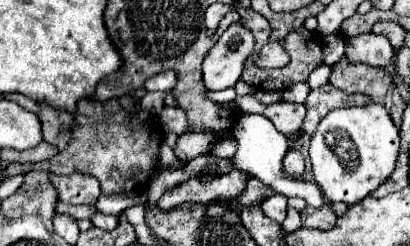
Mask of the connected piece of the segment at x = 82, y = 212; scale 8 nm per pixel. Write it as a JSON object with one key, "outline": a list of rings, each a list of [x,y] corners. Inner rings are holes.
{"outline":[[[61,201],[57,203],[56,211],[57,214],[65,213],[77,220],[82,220],[82,219],[91,220],[92,216],[98,212],[95,206],[89,206],[89,205],[73,206],[73,205],[67,205]]]}

